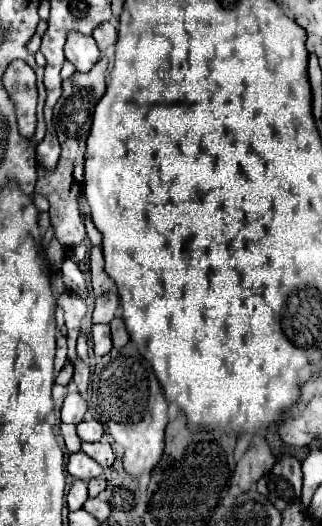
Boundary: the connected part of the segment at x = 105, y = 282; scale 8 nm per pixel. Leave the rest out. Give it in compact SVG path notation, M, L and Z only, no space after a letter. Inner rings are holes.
M93 246L91 256L89 256L89 274L91 274L91 286L95 290L95 296L101 296L101 294L113 290L113 286L115 286L115 282L105 272L103 264L105 262L103 262L101 246Z

